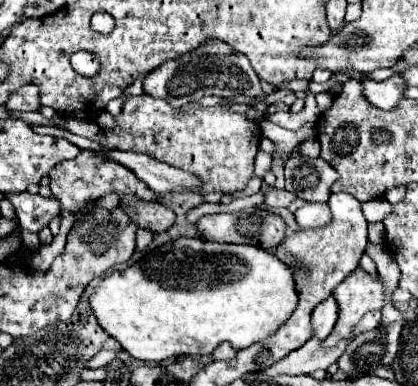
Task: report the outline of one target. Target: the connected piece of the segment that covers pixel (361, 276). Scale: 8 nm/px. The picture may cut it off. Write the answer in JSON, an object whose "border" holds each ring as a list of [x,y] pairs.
{"border":[[[357,268],[337,290],[333,296],[339,304],[339,320],[323,344],[327,348],[335,346],[339,340],[351,336],[351,328],[361,320],[361,316],[369,310],[379,310],[383,306],[383,286],[379,278],[371,278],[361,268]]]}

